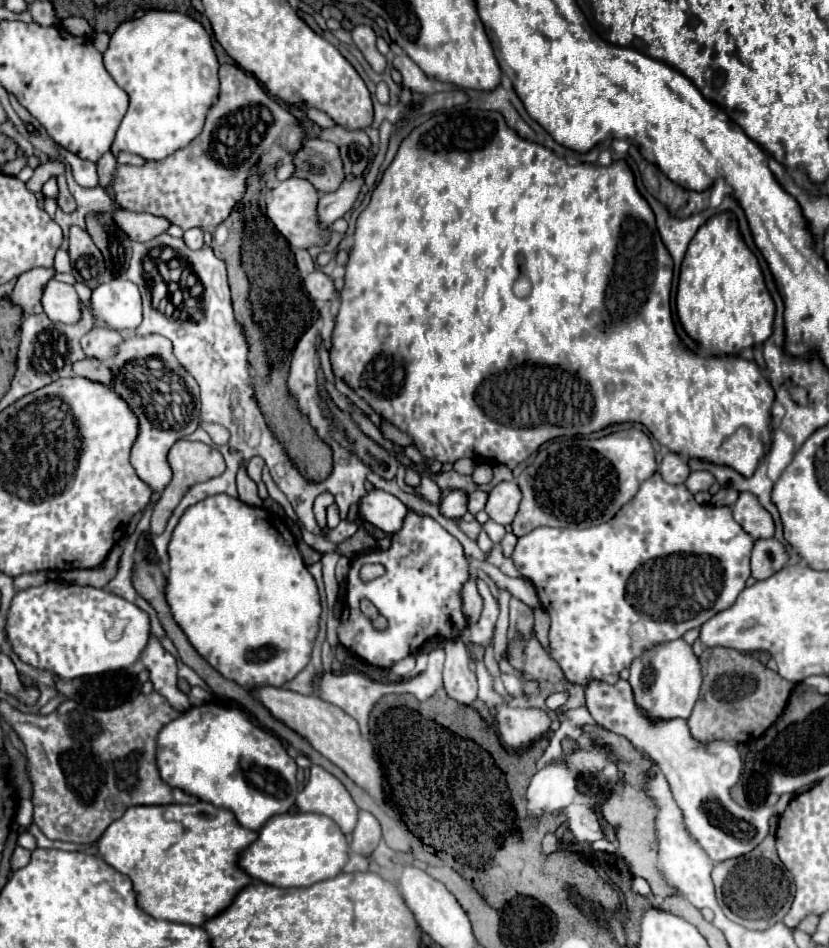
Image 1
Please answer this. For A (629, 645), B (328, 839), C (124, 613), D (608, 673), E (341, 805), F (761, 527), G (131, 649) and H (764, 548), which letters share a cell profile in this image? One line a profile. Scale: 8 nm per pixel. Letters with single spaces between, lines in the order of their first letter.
A D
B
C G
E
F
H

